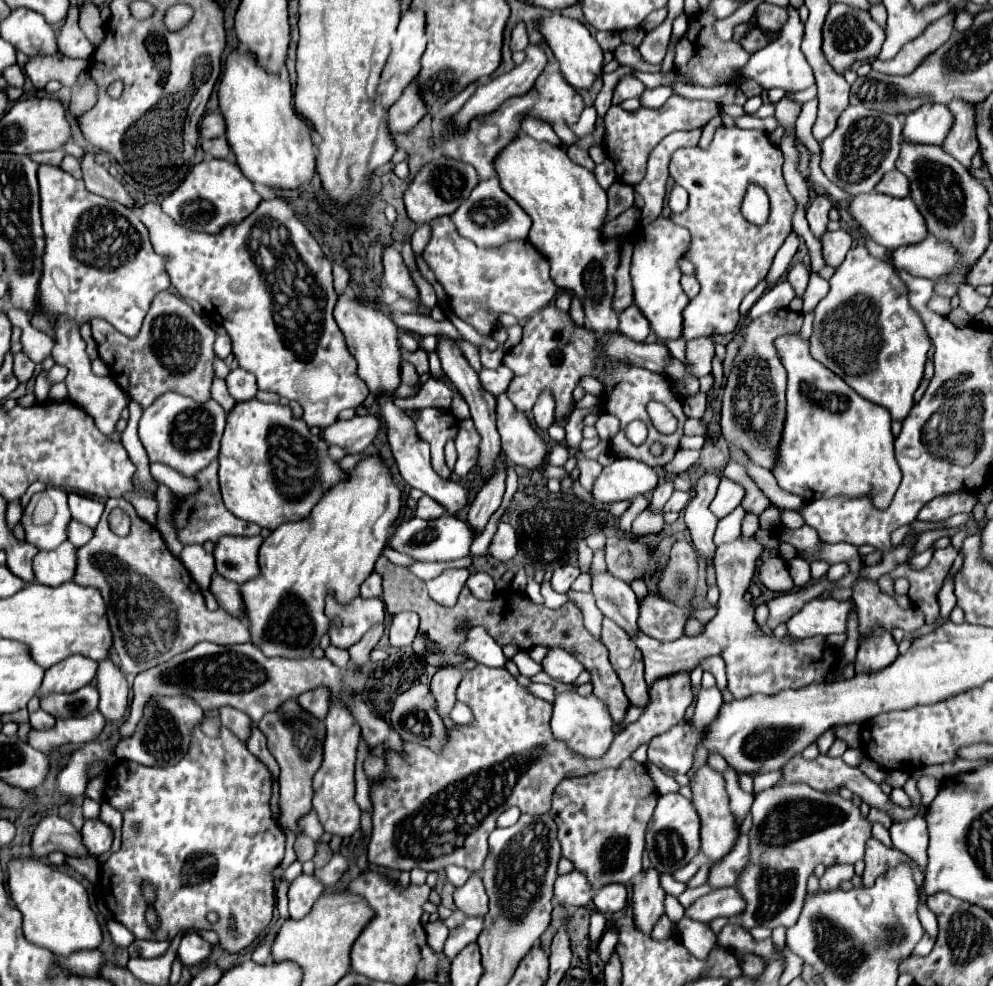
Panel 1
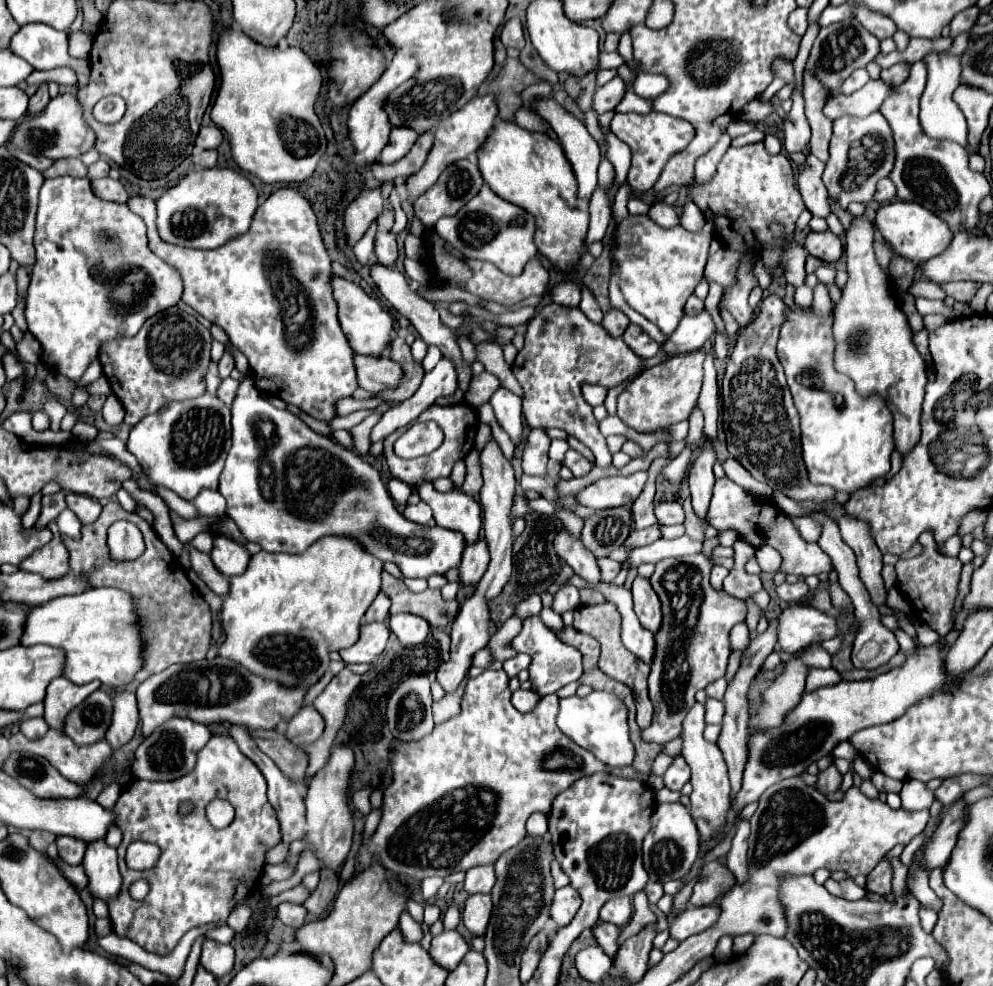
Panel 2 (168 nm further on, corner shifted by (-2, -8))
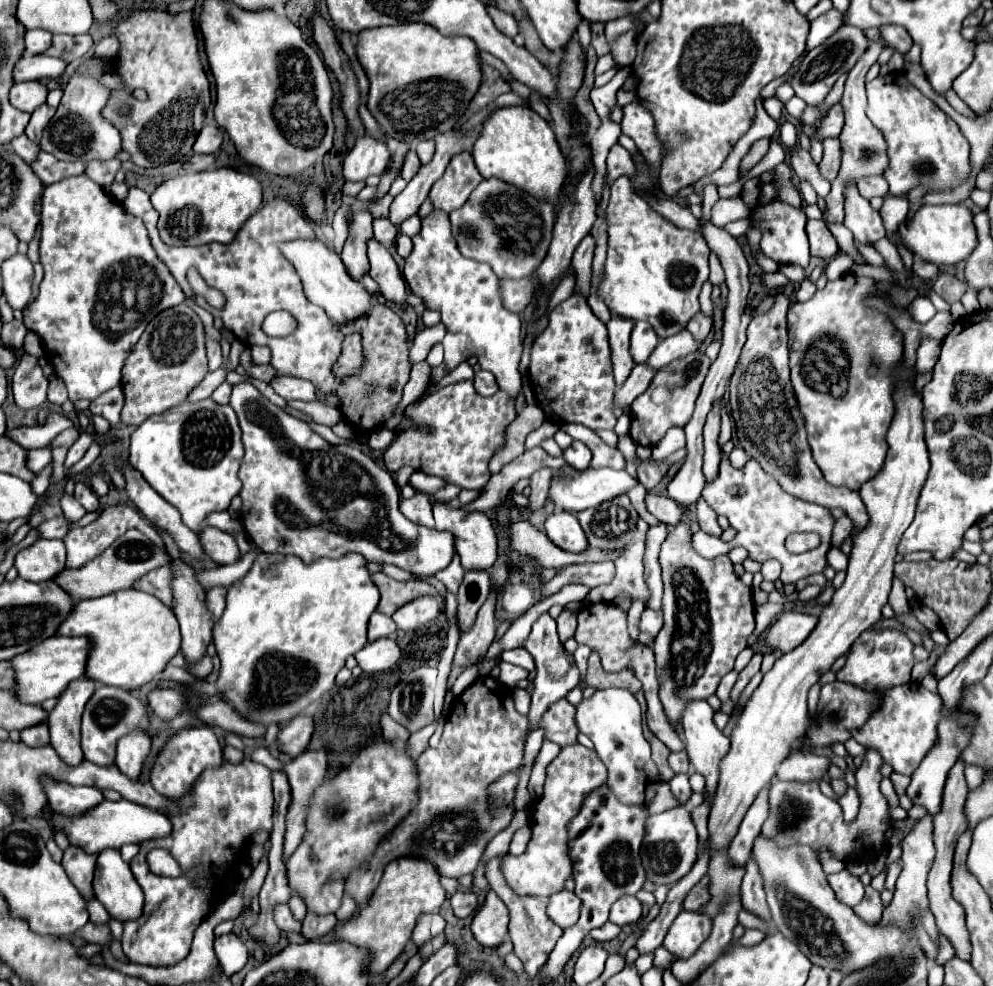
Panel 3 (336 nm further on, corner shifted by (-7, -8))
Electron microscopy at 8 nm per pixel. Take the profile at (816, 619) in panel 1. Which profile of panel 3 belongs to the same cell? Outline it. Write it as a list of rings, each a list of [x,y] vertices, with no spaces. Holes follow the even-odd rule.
[[[795,610],[783,612],[767,630],[765,638],[769,648],[779,648],[783,652],[795,650],[817,626],[817,616],[801,614]]]

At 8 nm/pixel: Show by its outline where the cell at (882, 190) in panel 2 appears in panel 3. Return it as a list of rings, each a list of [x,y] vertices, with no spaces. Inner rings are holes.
[[[883,176],[863,178],[863,180],[859,180],[857,188],[859,188],[859,194],[861,194],[863,198],[867,198],[867,200],[877,198],[877,196],[879,196],[879,198],[885,198],[885,196],[889,194],[889,184],[887,184],[887,180],[885,180]]]

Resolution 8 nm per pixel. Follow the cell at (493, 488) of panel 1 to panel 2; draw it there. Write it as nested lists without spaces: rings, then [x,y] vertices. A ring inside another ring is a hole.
[[[480,538],[478,544],[472,544],[464,550],[462,554],[462,564],[460,564],[460,584],[474,588],[480,578],[486,572],[486,564],[488,564],[488,548],[486,548],[486,540]]]

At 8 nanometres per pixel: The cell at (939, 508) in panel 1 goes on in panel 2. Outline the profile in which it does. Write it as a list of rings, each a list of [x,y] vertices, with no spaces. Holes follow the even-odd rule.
[[[926,531],[920,535],[918,541],[924,546],[924,552],[912,560],[898,560],[896,576],[898,576],[898,590],[916,606],[916,616],[934,628],[940,636],[946,636],[954,628],[954,602],[958,596],[958,582],[962,562],[958,558],[938,556],[933,534]]]

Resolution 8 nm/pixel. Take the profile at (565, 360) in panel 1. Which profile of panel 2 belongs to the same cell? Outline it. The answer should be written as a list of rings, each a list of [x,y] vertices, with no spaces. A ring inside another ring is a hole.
[[[544,304],[536,316],[528,322],[526,344],[514,360],[514,376],[524,388],[522,412],[530,428],[562,428],[584,442],[596,456],[598,466],[612,464],[612,454],[606,446],[606,438],[598,430],[598,420],[592,414],[592,406],[582,396],[584,384],[616,386],[628,376],[640,372],[642,358],[634,356],[626,348],[622,338],[612,338],[600,326],[588,320],[580,308],[568,308],[560,304]]]

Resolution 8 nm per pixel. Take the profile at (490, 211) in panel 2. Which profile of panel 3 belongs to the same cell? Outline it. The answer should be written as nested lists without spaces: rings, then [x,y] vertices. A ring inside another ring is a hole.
[[[483,180],[467,204],[449,214],[451,232],[459,252],[465,258],[487,262],[499,278],[531,276],[547,254],[555,224],[555,208],[535,200],[531,194],[503,184],[501,180]]]

